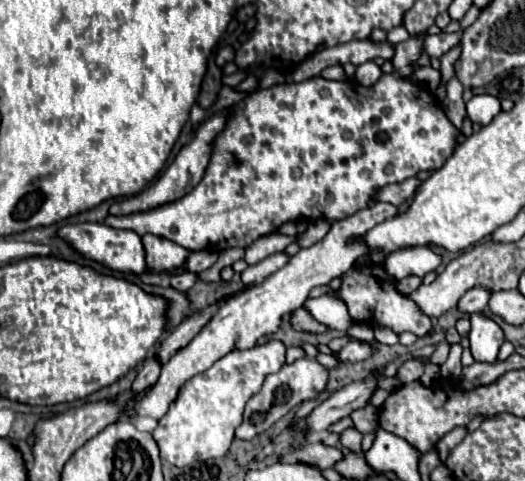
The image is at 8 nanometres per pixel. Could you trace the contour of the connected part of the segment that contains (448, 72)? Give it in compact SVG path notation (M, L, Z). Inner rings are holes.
M460 46L450 48L444 56L440 56L440 74L442 74L440 84L448 84L448 80L454 76L454 62L458 60L458 56L460 56Z

